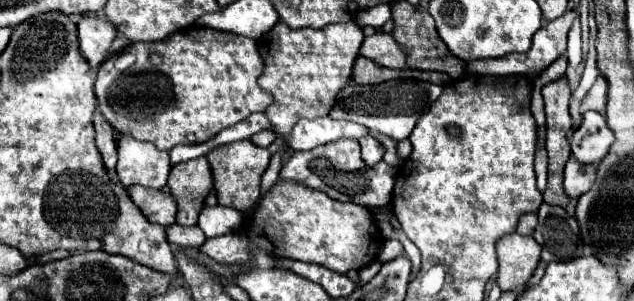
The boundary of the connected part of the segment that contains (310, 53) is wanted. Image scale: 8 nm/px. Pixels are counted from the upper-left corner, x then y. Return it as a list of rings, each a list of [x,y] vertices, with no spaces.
[[[276,23],[264,37],[258,39],[258,51],[264,59],[264,73],[258,85],[268,91],[274,101],[266,109],[266,117],[284,139],[298,119],[326,117],[336,105],[338,93],[352,83],[352,65],[360,55],[364,41],[362,29],[350,23],[336,23],[324,29],[290,29]]]

